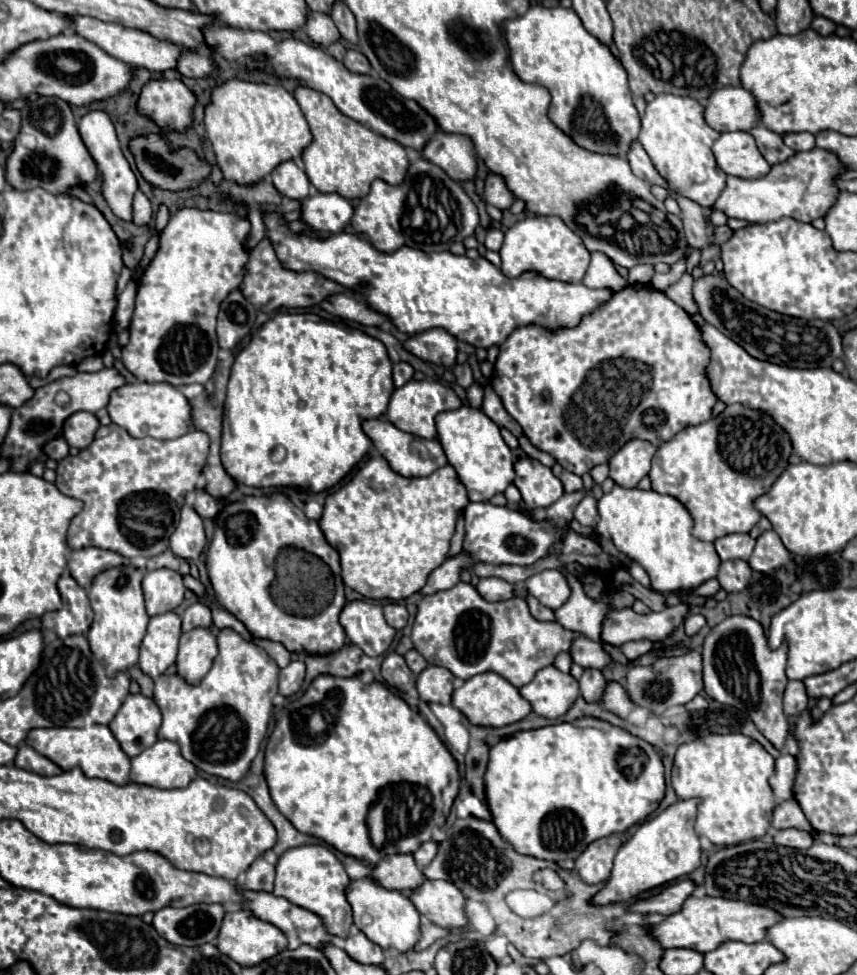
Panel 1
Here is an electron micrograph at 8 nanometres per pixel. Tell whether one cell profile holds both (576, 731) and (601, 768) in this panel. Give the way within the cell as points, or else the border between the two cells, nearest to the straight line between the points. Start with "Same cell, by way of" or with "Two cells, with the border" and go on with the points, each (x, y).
Same cell, by way of (591, 770)

